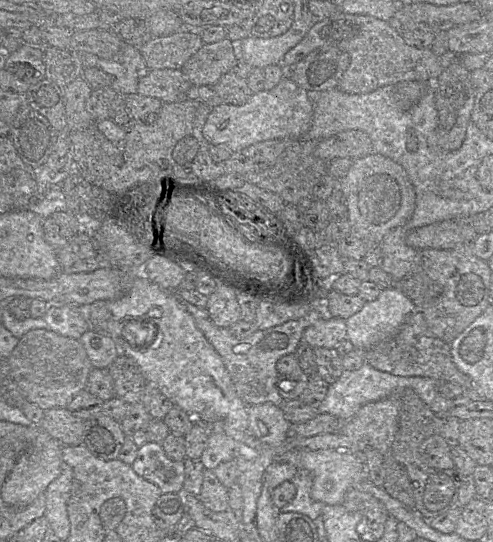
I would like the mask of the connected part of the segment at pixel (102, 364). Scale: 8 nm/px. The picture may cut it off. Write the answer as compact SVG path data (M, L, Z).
M87 330L78 339L93 368L107 369L118 357L119 350L112 338L101 330Z

